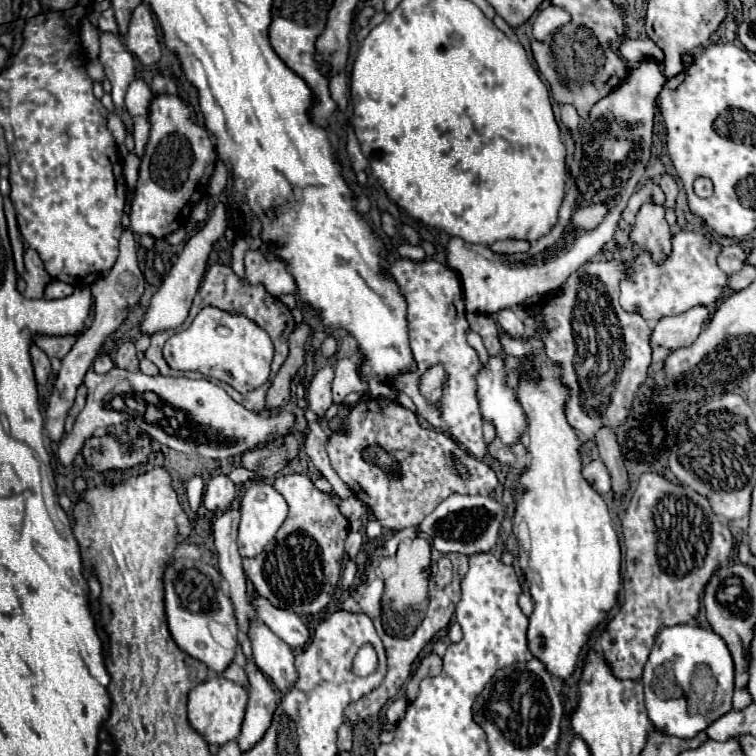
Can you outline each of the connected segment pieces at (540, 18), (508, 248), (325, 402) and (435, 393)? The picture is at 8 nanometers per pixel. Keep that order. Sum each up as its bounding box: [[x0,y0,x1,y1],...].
[[533,5,571,41],[491,241,529,253],[307,367,333,415],[421,365,445,403]]

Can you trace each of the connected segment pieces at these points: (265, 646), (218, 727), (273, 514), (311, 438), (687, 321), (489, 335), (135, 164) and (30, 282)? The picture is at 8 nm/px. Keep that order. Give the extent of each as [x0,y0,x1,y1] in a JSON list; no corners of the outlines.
[[249,621,299,693],[189,677,249,745],[237,481,287,557],[305,409,353,499],[651,305,709,349],[467,315,503,355],[123,153,139,189],[23,249,51,299]]

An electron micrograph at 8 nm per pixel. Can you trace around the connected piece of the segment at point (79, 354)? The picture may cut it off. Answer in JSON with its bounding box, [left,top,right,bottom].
[45,231,145,441]

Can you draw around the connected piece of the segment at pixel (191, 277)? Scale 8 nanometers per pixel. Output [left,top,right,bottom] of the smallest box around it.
[139,205,227,335]

